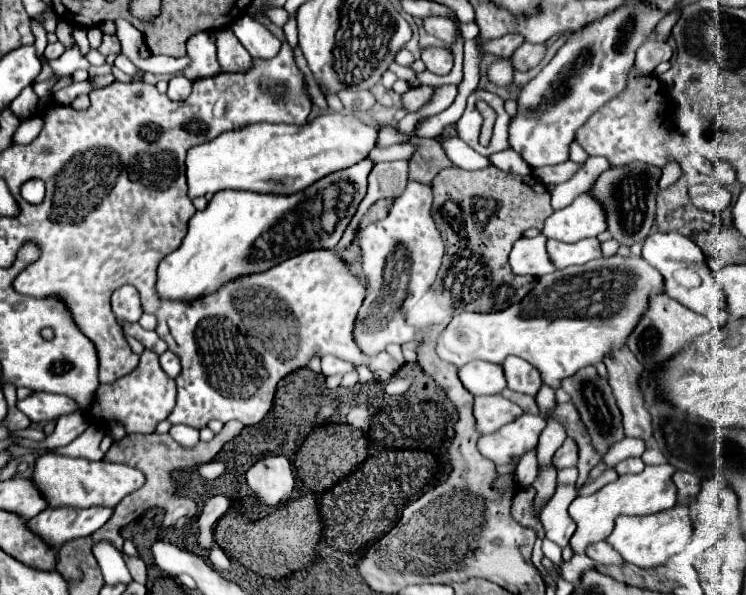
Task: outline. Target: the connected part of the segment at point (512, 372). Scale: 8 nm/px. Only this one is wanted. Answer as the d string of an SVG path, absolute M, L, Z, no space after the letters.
M508 356L502 368L504 368L504 376L510 390L536 396L536 392L542 386L542 378L532 364L528 364L526 360L520 360L518 356Z

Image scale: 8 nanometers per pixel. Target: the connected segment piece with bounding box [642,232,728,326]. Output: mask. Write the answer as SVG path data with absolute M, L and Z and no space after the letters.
M654 232L646 238L644 248L642 248L642 258L652 264L662 276L664 276L664 288L666 294L672 296L674 300L680 300L684 306L690 310L708 316L716 326L724 326L728 320L728 312L724 310L708 310L710 308L710 288L712 288L712 274L706 262L706 256L702 250L692 244L686 236L678 232Z

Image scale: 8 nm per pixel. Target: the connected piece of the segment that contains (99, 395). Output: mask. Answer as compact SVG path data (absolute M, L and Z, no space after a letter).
M146 348L142 352L140 366L126 378L120 378L112 384L100 384L96 388L92 404L88 404L84 412L100 428L108 428L110 424L122 424L128 434L152 434L154 426L168 418L174 404L176 404L176 384L160 368L158 354Z

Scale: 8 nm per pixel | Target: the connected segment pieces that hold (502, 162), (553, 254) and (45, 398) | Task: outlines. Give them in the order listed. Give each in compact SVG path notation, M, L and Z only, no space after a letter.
M502 150L502 152L494 153L488 156L490 162L506 172L516 172L520 176L528 176L532 172L532 168L528 164L524 164L524 160L520 156L516 156L516 152L510 150Z
M584 238L574 244L566 244L560 240L548 240L546 248L548 248L548 256L550 256L552 264L558 270L562 270L566 266L574 266L574 264L586 264L586 262L602 256L598 238Z
M32 392L30 396L18 402L18 408L32 422L50 422L64 414L82 410L80 404L76 404L72 398L60 396L60 394L48 394L48 392Z

